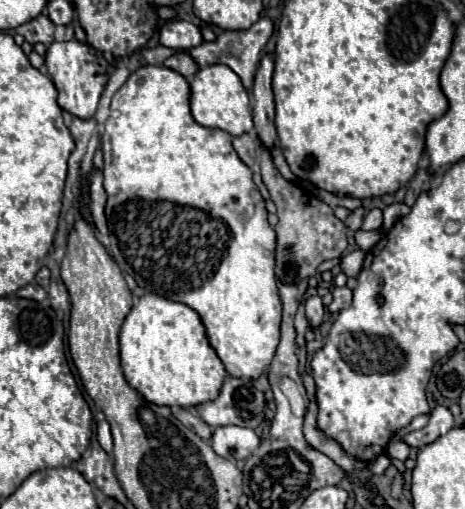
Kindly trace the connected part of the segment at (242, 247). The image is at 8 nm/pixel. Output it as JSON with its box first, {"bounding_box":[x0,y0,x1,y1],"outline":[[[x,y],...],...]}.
{"bounding_box":[102,65,282,379],"outline":[[[148,65],[148,67],[140,67],[138,71],[134,71],[128,77],[126,85],[122,85],[114,93],[110,109],[112,109],[112,113],[106,119],[106,127],[102,133],[102,153],[104,153],[104,171],[102,173],[104,173],[104,189],[108,193],[106,217],[108,217],[108,229],[110,229],[110,241],[112,241],[112,245],[110,245],[112,259],[116,261],[116,265],[124,273],[132,275],[132,279],[144,291],[192,307],[200,315],[200,319],[206,327],[210,347],[216,351],[216,355],[224,363],[226,371],[236,377],[256,379],[270,365],[270,361],[276,353],[276,347],[280,341],[282,303],[278,297],[278,287],[276,287],[276,277],[274,277],[276,233],[268,225],[268,211],[264,207],[264,199],[262,199],[260,191],[256,189],[256,185],[252,181],[252,171],[240,161],[238,153],[234,153],[230,135],[226,131],[202,127],[192,119],[192,115],[190,115],[190,85],[180,73],[176,73],[168,67]]]}

